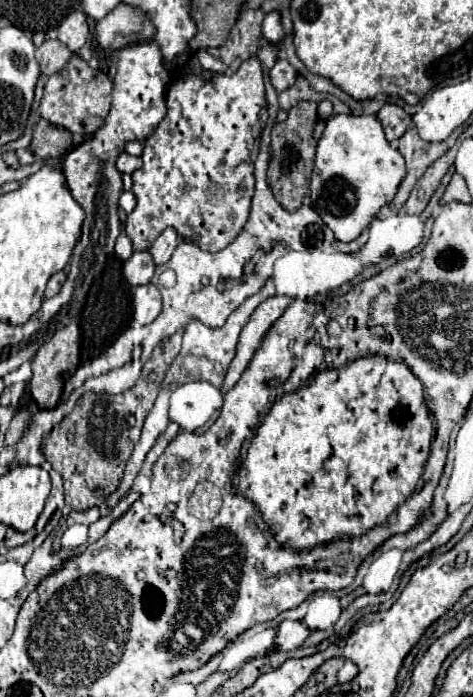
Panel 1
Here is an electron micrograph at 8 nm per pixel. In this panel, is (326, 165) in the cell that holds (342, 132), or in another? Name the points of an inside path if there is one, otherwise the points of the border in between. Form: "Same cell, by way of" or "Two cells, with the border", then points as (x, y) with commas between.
Same cell, by way of (330, 139), (331, 166)

